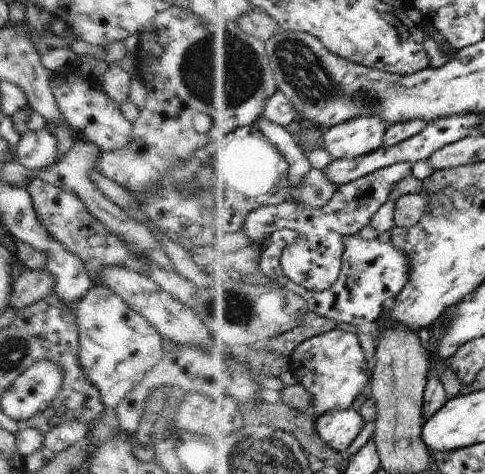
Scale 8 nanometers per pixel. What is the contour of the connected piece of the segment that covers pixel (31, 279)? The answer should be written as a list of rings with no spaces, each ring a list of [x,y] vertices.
[[[23,270],[22,274],[13,281],[9,308],[19,311],[42,300],[53,292],[54,278],[46,270]]]

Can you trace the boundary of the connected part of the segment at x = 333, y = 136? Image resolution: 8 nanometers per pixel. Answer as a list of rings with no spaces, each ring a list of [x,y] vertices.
[[[378,115],[352,119],[328,130],[325,148],[334,159],[360,159],[386,147],[389,128]]]

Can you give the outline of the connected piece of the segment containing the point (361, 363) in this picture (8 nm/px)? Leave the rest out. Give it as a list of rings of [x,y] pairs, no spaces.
[[[340,328],[315,336],[303,342],[290,357],[302,366],[297,370],[299,383],[313,395],[310,411],[317,418],[331,410],[352,408],[358,396],[370,384],[370,370],[366,350],[360,344],[358,334],[346,332]]]

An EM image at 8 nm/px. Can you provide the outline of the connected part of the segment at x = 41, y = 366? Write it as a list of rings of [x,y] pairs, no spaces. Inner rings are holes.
[[[52,361],[32,364],[6,389],[2,410],[12,419],[28,419],[43,411],[63,388],[64,370]]]

